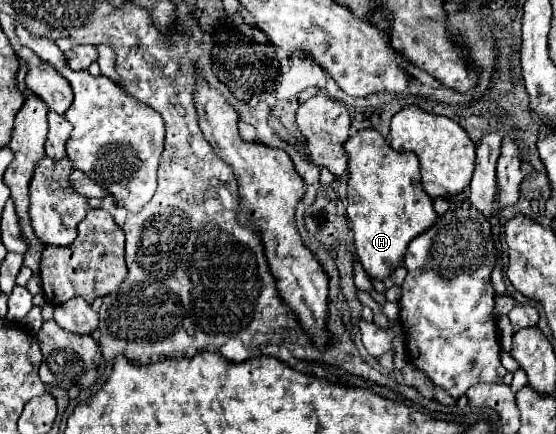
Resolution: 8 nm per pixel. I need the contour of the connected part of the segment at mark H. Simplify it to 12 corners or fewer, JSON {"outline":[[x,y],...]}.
{"outline":[[347,140],[347,218],[371,280],[435,224],[417,156]]}

